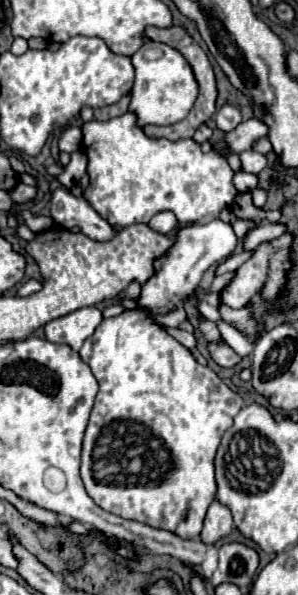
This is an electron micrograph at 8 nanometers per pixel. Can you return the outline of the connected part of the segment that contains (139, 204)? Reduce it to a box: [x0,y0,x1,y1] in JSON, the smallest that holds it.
[83,112,237,228]

